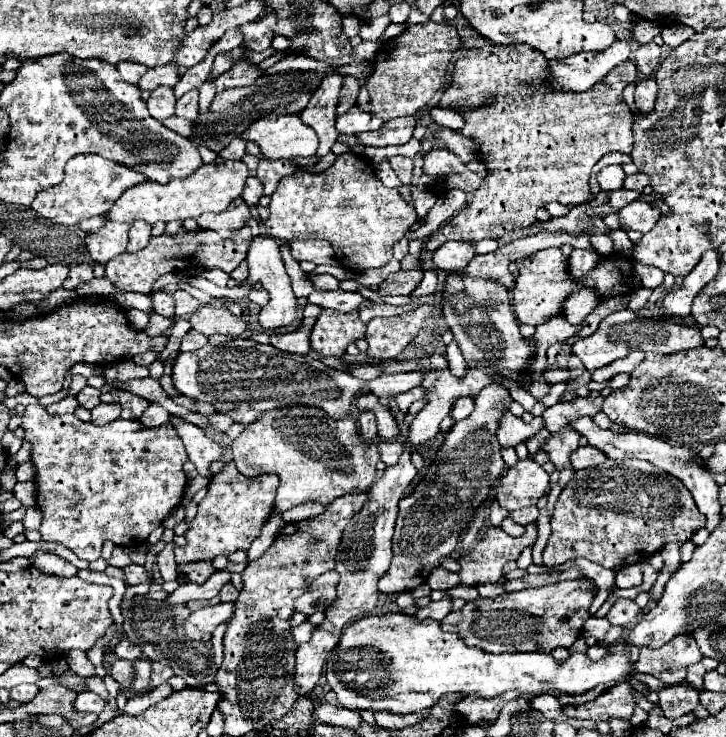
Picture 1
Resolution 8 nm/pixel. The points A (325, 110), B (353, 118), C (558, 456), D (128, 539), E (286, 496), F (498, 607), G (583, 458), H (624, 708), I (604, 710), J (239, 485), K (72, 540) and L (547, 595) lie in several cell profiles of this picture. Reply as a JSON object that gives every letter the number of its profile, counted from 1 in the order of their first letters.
{"A":1,"B":2,"C":3,"D":4,"E":5,"F":6,"G":7,"H":8,"I":8,"J":9,"K":4,"L":6}

